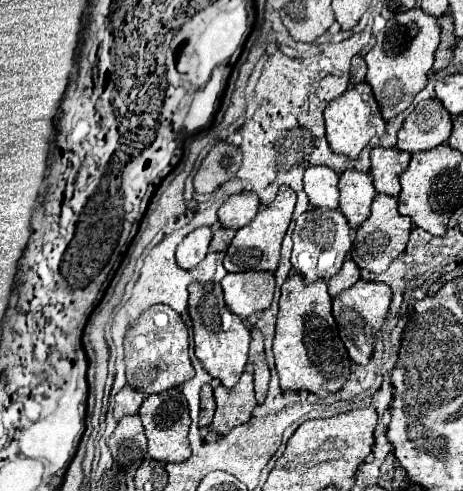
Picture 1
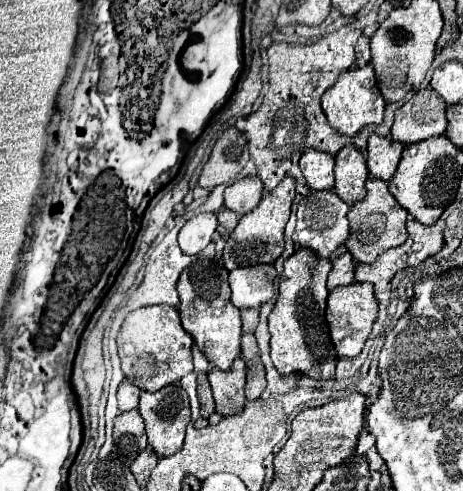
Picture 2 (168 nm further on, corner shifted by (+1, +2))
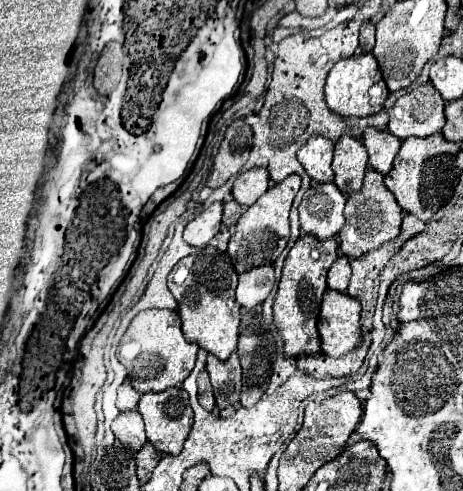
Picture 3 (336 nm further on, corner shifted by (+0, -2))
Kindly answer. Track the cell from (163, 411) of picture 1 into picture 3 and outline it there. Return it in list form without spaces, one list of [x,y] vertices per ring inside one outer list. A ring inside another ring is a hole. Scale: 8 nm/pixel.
[[[168,388],[164,392],[146,392],[140,398],[138,410],[144,418],[146,424],[146,436],[148,440],[154,444],[156,450],[164,452],[164,454],[180,454],[182,444],[188,438],[188,430],[192,426],[192,408],[188,402],[188,392],[182,388]]]

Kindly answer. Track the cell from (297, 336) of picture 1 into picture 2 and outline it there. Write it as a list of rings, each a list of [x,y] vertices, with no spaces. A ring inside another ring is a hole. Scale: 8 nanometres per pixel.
[[[297,250],[291,258],[285,260],[285,270],[279,280],[279,298],[269,316],[271,360],[281,376],[295,372],[315,380],[329,380],[335,376],[337,352],[329,336],[329,326],[325,322],[329,270],[331,260],[319,258],[319,262],[315,262],[311,250]],[[317,264],[321,264],[321,268]]]

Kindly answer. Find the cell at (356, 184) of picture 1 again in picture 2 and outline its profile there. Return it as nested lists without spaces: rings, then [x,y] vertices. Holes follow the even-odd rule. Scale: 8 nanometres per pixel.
[[[353,146],[339,150],[339,154],[335,156],[335,194],[347,206],[353,206],[367,196],[367,178],[369,170],[365,164],[365,156]]]

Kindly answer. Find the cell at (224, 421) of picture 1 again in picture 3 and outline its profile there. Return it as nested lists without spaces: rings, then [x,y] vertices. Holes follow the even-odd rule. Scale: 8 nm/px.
[[[232,352],[228,360],[218,360],[216,356],[208,354],[206,370],[210,374],[216,406],[228,408],[236,406],[238,408],[238,398],[240,398],[240,386],[242,386],[242,368],[238,360],[238,352]]]

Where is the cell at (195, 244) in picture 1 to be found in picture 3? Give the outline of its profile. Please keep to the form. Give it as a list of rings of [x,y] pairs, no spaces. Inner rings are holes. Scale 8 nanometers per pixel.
[[[214,202],[202,214],[198,214],[192,222],[188,222],[184,230],[184,240],[198,248],[206,246],[220,232],[220,222],[222,222],[220,218],[222,218],[222,204]]]

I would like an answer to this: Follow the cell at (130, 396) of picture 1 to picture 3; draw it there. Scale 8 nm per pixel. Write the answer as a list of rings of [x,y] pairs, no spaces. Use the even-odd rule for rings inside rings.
[[[126,380],[120,388],[118,388],[118,400],[116,400],[116,406],[118,410],[126,412],[126,410],[132,410],[138,406],[138,400],[140,400],[140,392],[136,392],[130,382]]]

